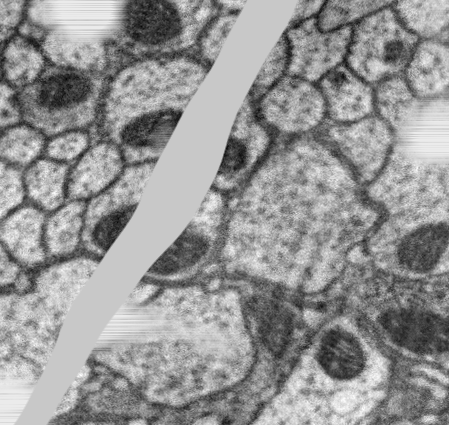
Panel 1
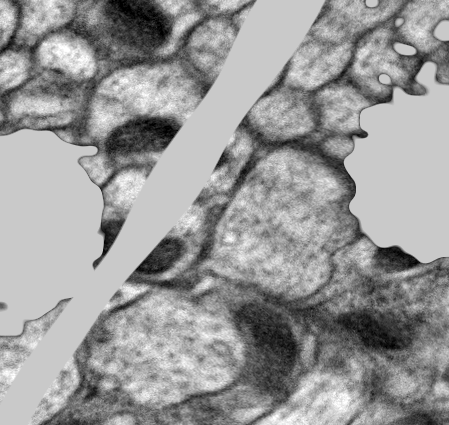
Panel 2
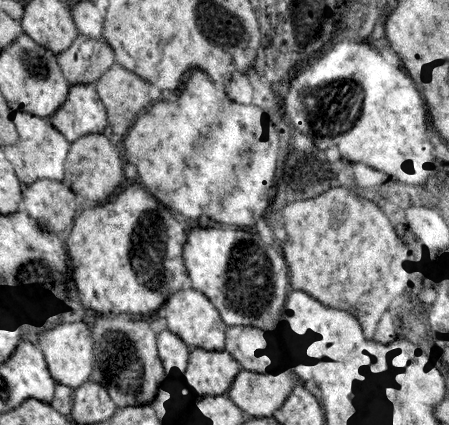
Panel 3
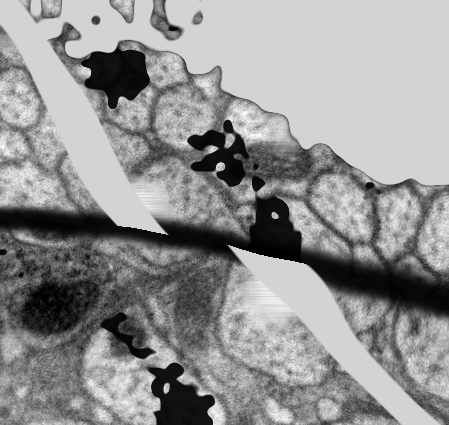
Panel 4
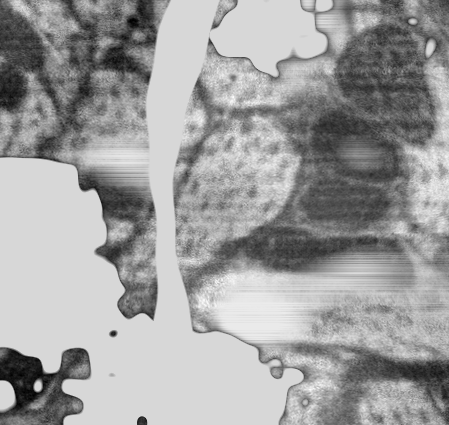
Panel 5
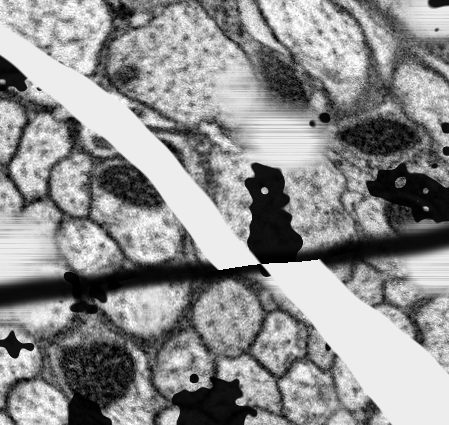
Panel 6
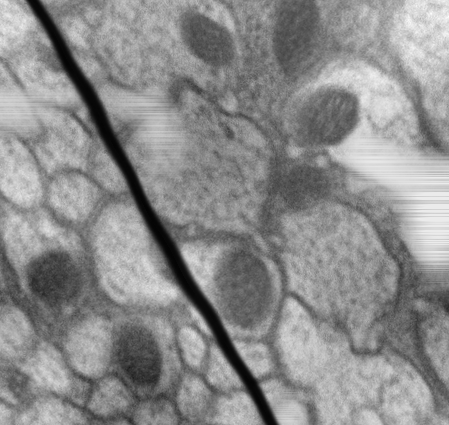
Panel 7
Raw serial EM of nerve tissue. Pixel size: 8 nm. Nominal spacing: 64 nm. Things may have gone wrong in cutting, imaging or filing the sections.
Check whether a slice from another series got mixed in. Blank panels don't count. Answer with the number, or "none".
5

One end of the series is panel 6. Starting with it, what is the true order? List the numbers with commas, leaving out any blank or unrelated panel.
6, 2, 4, 1, 7, 3

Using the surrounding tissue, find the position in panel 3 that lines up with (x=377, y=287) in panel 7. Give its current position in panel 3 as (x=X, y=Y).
(x=390, y=279)

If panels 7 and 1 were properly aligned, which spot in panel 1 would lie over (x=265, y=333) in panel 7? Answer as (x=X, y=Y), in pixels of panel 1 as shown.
(x=87, y=244)

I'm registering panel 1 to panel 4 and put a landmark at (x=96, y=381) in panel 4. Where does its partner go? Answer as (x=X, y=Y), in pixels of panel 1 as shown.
(x=366, y=396)

